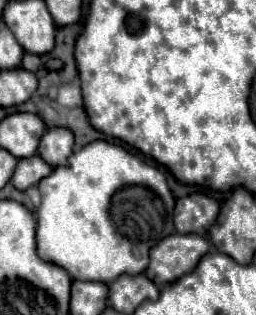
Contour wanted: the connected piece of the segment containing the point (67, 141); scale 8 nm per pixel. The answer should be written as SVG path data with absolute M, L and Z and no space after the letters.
M54 127L54 129L44 131L44 135L40 139L38 155L48 165L60 165L60 163L68 163L68 155L72 153L72 147L74 147L72 131Z

